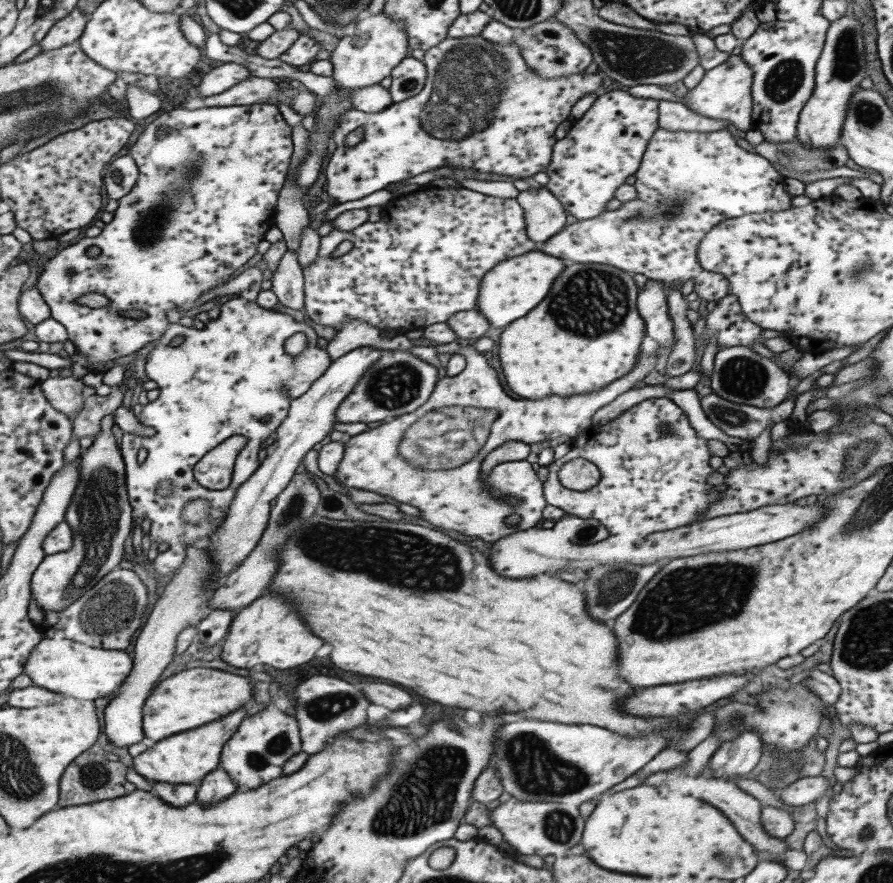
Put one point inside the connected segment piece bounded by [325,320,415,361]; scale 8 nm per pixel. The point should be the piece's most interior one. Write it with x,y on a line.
354,333

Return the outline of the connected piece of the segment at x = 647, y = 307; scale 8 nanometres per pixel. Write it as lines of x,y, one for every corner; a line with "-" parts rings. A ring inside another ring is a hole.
647,280
636,296
636,307
644,322
645,335
653,339
659,348
672,348
676,343
673,323
668,315
668,306
662,282

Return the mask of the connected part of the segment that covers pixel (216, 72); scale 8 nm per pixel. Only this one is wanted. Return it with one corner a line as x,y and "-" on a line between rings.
232,62
223,63
210,69
201,77
198,93
201,97
211,98
250,77
250,70
246,66

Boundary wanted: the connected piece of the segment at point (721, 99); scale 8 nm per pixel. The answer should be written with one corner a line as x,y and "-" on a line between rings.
738,52
727,57
722,63
704,71
699,84
692,90
687,90
683,99
687,102
689,110
698,115
729,122
742,133
751,126
751,91
752,70
743,62

